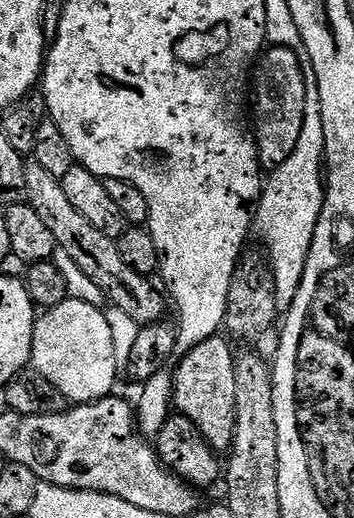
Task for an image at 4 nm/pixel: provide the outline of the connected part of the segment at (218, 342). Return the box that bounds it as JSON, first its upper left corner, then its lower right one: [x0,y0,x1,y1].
[173,335,237,453]

